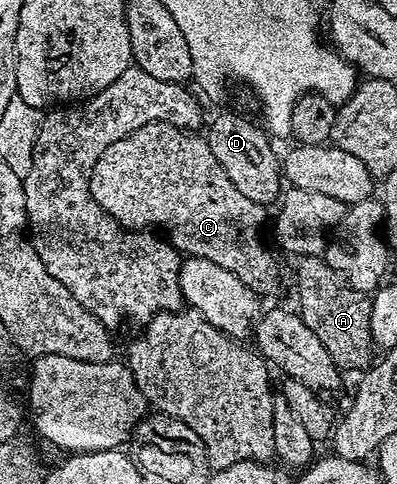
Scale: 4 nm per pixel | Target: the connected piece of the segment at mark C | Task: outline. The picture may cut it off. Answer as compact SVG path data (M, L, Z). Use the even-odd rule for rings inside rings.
M166 122L143 124L143 128L131 132L127 136L123 136L123 140L115 140L115 144L103 148L99 160L95 160L95 168L89 174L89 191L95 200L95 204L99 204L99 208L103 208L103 212L110 214L125 229L145 230L157 225L158 231L166 230L169 233L166 234L168 241L172 242L175 249L182 255L211 260L211 264L219 264L219 268L227 268L227 272L235 272L235 276L239 276L239 280L243 280L243 284L247 284L251 289L256 290L258 295L265 296L268 290L276 288L277 270L273 267L273 254L265 247L265 238L261 235L265 230L266 207L260 206L255 200L247 200L247 196L243 196L243 192L239 192L239 188L235 188L235 184L231 184L227 172L223 172L219 160L215 160L215 155L211 153L208 141L200 133L180 130Z

